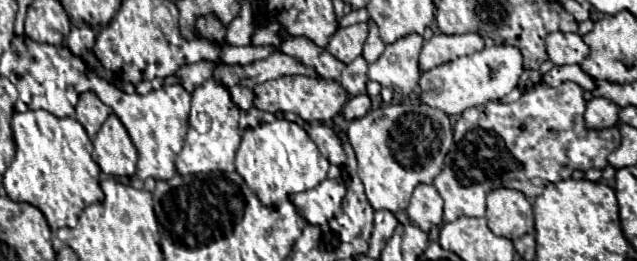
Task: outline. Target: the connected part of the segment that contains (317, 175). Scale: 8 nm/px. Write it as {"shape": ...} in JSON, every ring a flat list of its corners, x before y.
{"shape":[[276,119,272,123,262,123,256,129,246,129,236,151,234,165,264,205,274,205,292,193,316,187,327,178,330,167,329,161,318,151,304,127,286,119]]}

